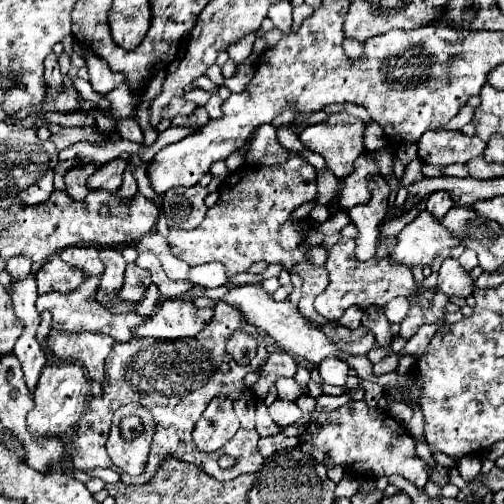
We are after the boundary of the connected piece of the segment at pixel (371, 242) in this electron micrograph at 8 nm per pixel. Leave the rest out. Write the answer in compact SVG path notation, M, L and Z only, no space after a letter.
M378 177L378 181L374 183L372 199L366 205L358 205L348 211L352 223L358 229L356 249L354 249L358 261L368 261L376 253L380 225L388 215L388 197L390 197L390 187L384 177Z

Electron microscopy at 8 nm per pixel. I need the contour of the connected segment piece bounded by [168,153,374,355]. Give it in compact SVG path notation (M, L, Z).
M290 153L288 161L274 167L264 165L246 165L240 171L232 173L230 183L222 183L220 199L214 207L208 209L206 219L198 229L192 231L176 231L170 229L168 245L176 257L186 261L188 265L204 265L210 261L220 261L226 267L226 275L244 273L252 263L266 261L278 263L284 269L302 277L302 299L298 309L308 321L318 321L318 325L326 325L326 333L334 333L334 341L340 345L348 345L350 355L366 355L374 347L374 333L368 327L360 325L358 329L346 329L338 323L332 323L320 317L314 309L314 299L328 287L328 273L324 265L312 265L300 247L286 251L280 245L280 229L284 223L292 219L296 207L316 201L316 169L300 155Z

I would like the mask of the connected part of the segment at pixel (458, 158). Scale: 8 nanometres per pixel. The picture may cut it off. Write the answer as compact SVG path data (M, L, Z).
M434 129L426 131L417 142L418 155L432 165L452 165L468 163L474 157L480 157L486 149L486 143L478 137L468 137L460 131Z

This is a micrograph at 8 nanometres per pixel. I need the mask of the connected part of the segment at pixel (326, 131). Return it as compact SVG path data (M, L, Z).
M338 113L338 115L330 115L326 121L322 123L316 123L316 125L310 125L306 127L302 133L300 133L300 141L314 153L320 153L326 161L326 167L332 175L336 175L338 179L344 179L348 177L352 171L354 171L354 161L360 153L366 151L364 147L364 129L366 125L348 115L348 113Z

